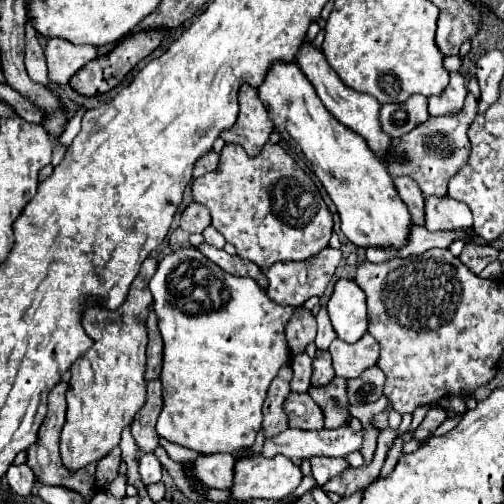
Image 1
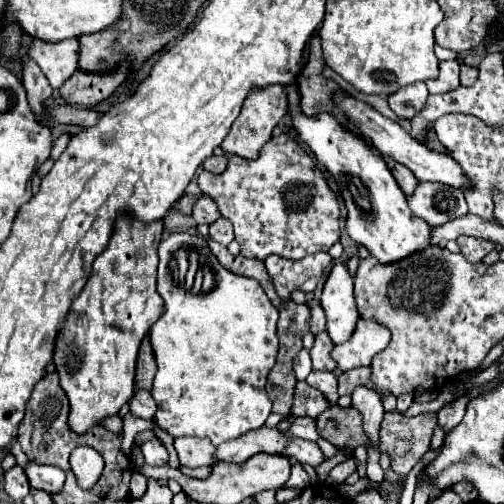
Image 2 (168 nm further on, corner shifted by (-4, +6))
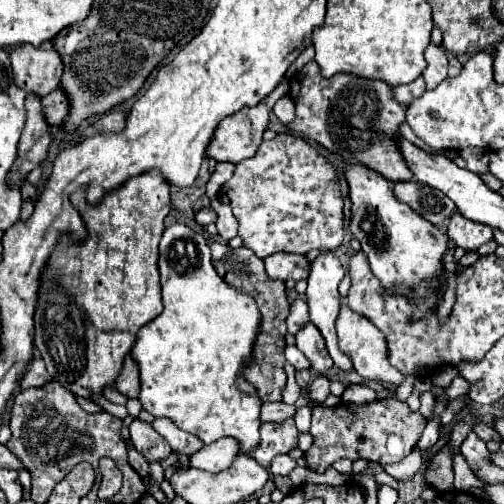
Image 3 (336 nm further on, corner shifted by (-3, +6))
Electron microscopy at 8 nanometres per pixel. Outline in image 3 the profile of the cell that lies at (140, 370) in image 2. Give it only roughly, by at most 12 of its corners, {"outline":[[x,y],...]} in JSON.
{"outline":[[125,356],[113,386],[127,398],[139,396],[137,364]]}

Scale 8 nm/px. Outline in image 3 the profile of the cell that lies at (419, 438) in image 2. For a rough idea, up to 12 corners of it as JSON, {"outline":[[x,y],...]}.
{"outline":[[397,398],[313,408],[307,468],[399,462],[427,420]]}

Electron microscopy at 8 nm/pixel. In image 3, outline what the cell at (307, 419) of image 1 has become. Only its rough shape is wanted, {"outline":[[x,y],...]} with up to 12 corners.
{"outline":[[315,374],[309,398],[323,402],[329,396],[329,378]]}

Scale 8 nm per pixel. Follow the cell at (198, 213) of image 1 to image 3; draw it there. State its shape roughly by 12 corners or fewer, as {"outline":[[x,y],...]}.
{"outline":[[211,206],[201,208],[195,214],[201,226],[217,220],[217,214]]}

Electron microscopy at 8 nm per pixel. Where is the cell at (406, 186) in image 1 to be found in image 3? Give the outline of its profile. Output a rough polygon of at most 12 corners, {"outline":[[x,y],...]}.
{"outline":[[289,80],[305,134],[391,182],[413,180],[399,152],[405,106],[389,84]]}

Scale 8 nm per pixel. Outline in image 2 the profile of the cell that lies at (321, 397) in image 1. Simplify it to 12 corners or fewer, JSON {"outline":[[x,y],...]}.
{"outline":[[312,372],[306,382],[322,390],[330,404],[338,404],[338,376]]}

